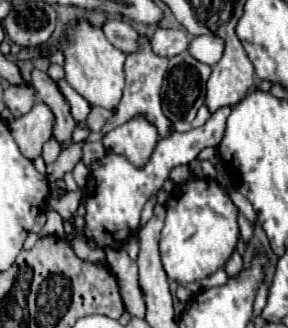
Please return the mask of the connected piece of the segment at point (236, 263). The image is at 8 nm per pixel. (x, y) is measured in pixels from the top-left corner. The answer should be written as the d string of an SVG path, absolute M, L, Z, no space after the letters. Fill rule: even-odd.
M235 249L235 251L233 251L233 255L229 257L229 261L227 261L227 265L225 265L225 271L227 271L229 275L237 275L237 273L241 271L241 267L243 267L243 259L241 259L241 255L239 255L239 251Z

